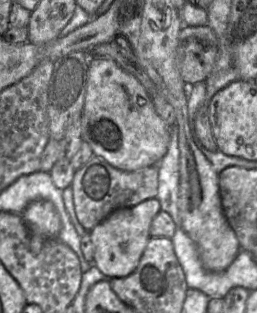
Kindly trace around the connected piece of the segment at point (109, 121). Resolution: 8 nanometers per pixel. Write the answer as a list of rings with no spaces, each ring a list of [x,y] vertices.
[[[91,57],[86,85],[85,104],[82,112],[82,139],[91,147],[95,156],[123,171],[135,171],[148,166],[158,166],[168,150],[171,128],[155,111],[150,95],[129,72],[109,58]]]

